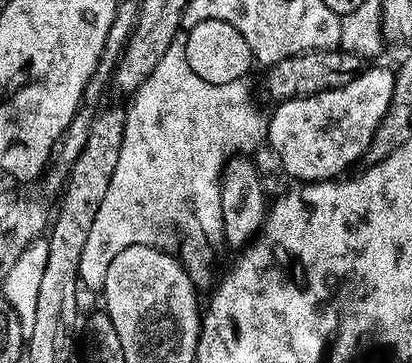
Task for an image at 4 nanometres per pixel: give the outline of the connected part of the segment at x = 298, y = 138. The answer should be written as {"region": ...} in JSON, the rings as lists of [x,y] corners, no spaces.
{"region":[[[365,68],[359,75],[350,83],[346,83],[346,87],[341,89],[331,89],[330,91],[322,91],[315,93],[309,97],[296,97],[293,101],[281,101],[275,106],[276,110],[271,110],[268,119],[268,140],[267,144],[278,153],[278,158],[281,160],[281,165],[289,178],[297,177],[297,182],[311,183],[314,181],[330,181],[339,178],[341,175],[347,174],[352,164],[357,160],[358,162],[363,158],[365,151],[368,150],[370,139],[374,137],[374,131],[378,131],[378,123],[382,123],[382,115],[386,115],[386,107],[390,107],[390,99],[394,95],[394,79],[395,72],[388,69],[368,69]]]}

